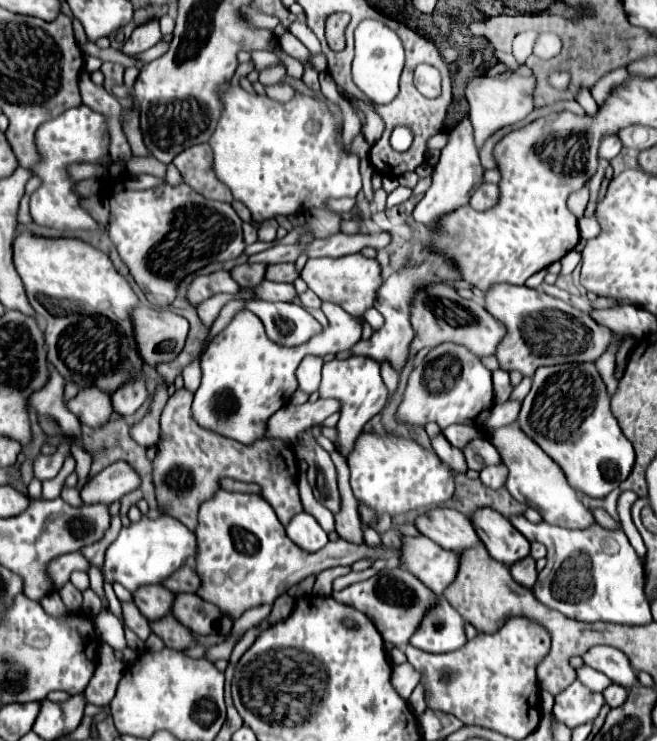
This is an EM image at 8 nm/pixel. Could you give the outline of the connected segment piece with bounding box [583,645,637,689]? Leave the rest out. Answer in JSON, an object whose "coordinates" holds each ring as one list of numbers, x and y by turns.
{"coordinates":[[599,645,591,651,587,651,587,655,583,655,583,661,585,661,585,665,605,673,617,685,623,685,629,689,637,683,637,673,629,665,629,657,619,649]]}

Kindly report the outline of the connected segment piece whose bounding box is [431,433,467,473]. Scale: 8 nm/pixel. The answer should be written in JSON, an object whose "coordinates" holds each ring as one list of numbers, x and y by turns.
{"coordinates":[[443,433,431,437,431,447,433,447,433,451,435,451,447,465,451,465,453,471,457,471,457,473,465,473,465,471,467,471,467,463,465,463,465,459,463,459,461,449,453,447,453,445,445,439]]}

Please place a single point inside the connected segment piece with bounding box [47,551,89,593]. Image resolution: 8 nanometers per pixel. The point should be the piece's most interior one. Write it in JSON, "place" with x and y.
{"place":[59,569]}

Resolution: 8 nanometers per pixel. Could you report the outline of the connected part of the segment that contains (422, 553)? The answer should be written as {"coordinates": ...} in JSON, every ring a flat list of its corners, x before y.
{"coordinates":[[405,537,403,563,399,565,421,579,435,595,441,595,455,581,461,555,439,547,429,537]]}

